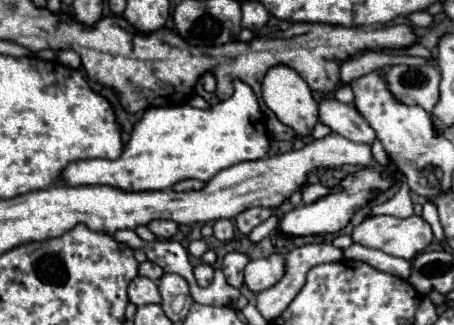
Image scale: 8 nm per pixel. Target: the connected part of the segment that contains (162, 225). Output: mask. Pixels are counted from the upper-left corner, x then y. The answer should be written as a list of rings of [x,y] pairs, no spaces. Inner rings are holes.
[[[152,220],[148,228],[158,236],[158,238],[172,238],[178,230],[178,224],[172,220]]]

